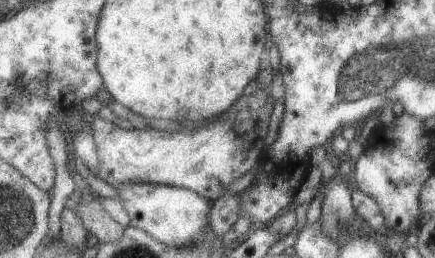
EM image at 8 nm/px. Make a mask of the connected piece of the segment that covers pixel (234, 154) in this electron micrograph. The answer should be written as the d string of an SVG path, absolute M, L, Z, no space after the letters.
M254 78L244 96L228 112L222 114L217 122L211 122L197 131L172 134L152 128L124 130L112 121L93 118L92 129L101 167L97 176L116 189L128 182L182 186L198 191L215 204L234 181L246 176L261 162L267 151L266 138L277 100L271 91Z

